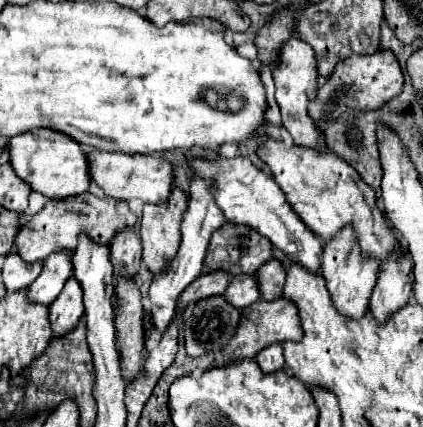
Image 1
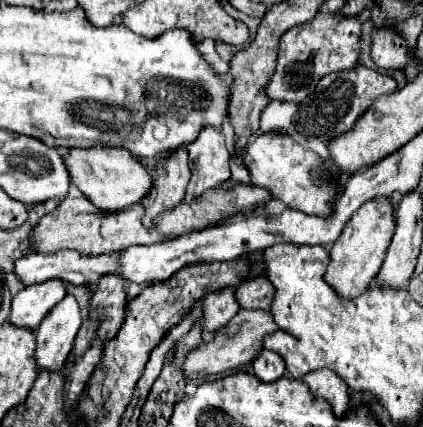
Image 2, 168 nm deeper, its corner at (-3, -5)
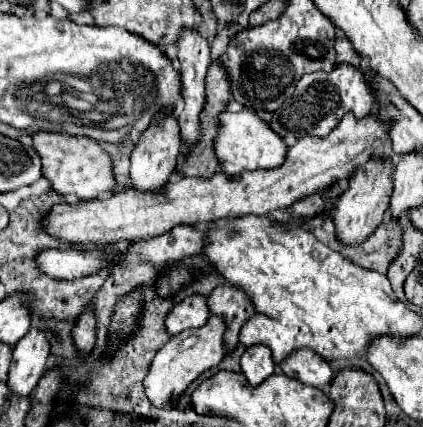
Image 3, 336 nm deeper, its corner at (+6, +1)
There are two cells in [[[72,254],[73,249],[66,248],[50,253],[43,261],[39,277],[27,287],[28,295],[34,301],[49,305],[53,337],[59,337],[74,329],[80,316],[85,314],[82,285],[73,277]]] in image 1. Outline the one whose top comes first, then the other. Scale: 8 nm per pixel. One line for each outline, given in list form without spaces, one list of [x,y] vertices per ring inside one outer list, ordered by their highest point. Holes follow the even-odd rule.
[[[73,249],[53,251],[44,259],[42,271],[29,285],[28,295],[36,302],[51,305],[56,300],[62,288],[70,277],[73,277]]]
[[[70,277],[59,297],[49,306],[53,337],[64,335],[76,327],[80,316],[85,314],[83,296],[82,285],[76,277]]]

